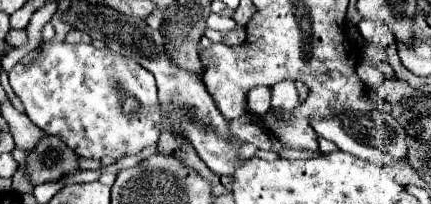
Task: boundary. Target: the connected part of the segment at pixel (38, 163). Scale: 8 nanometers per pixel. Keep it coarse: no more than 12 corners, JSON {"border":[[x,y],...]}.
{"border":[[44,135],[24,173],[34,187],[80,171],[76,151]]}

